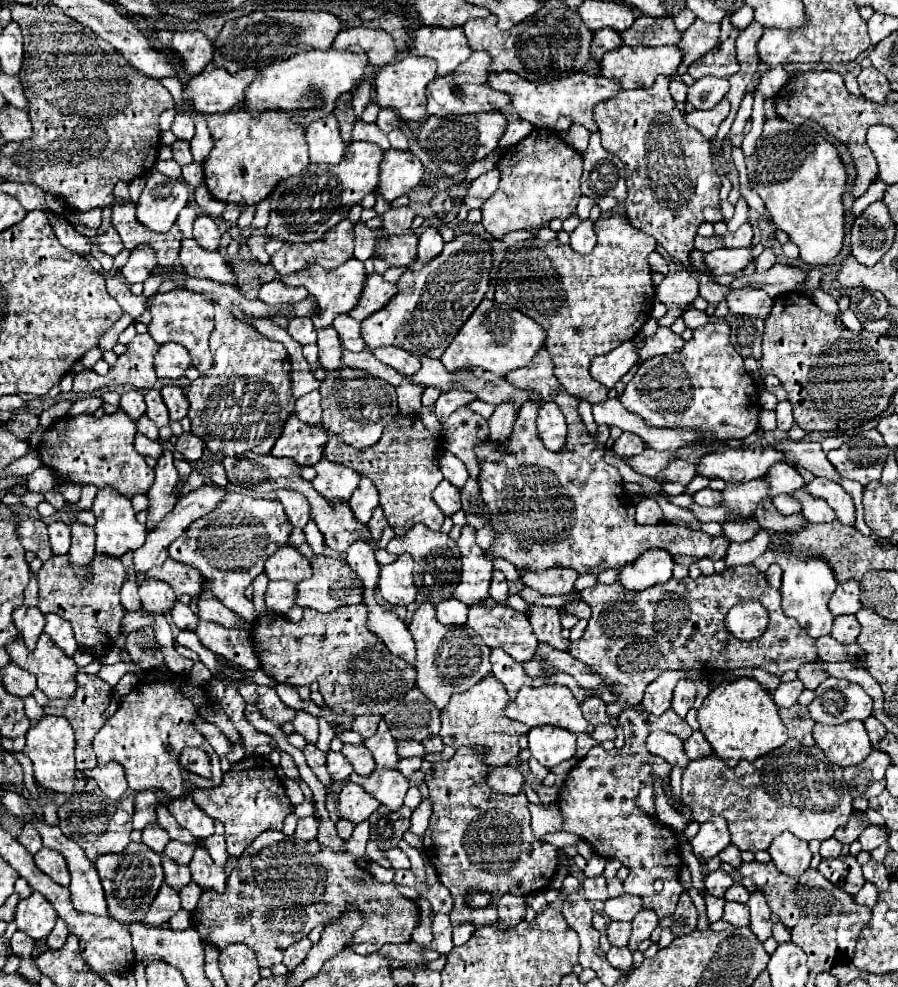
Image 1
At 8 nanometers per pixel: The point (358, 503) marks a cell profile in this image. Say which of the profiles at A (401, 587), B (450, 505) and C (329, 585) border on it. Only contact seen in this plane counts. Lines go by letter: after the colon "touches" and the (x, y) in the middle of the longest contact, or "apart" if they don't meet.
A: apart
B: apart
C: apart

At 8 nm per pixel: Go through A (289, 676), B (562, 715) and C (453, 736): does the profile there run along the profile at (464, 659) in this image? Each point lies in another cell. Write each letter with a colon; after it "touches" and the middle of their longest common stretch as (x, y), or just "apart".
A: touches (416, 676)
B: apart
C: touches (464, 690)

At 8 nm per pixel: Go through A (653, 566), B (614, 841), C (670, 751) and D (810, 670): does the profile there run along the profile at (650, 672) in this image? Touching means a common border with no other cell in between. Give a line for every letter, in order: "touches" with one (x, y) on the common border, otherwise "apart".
A: touches (643, 589)
B: touches (623, 709)
C: apart
D: touches (805, 663)

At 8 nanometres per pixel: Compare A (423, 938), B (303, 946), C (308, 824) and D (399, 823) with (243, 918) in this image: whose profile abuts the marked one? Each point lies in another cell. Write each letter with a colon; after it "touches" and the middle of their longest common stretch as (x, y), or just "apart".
A: touches (414, 928)
B: touches (291, 944)
C: touches (303, 841)
D: touches (369, 828)

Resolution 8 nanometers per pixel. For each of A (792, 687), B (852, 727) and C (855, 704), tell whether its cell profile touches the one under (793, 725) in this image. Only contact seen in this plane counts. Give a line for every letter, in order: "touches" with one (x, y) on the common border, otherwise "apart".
A: touches (788, 706)
B: touches (812, 734)
C: touches (810, 714)

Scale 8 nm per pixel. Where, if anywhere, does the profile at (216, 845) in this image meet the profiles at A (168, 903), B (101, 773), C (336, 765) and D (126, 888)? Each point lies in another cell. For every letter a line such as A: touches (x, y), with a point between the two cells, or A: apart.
A: apart
B: apart
C: apart
D: apart

